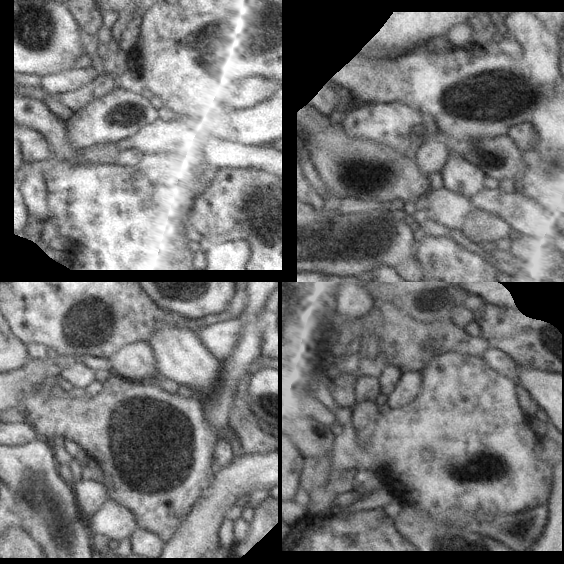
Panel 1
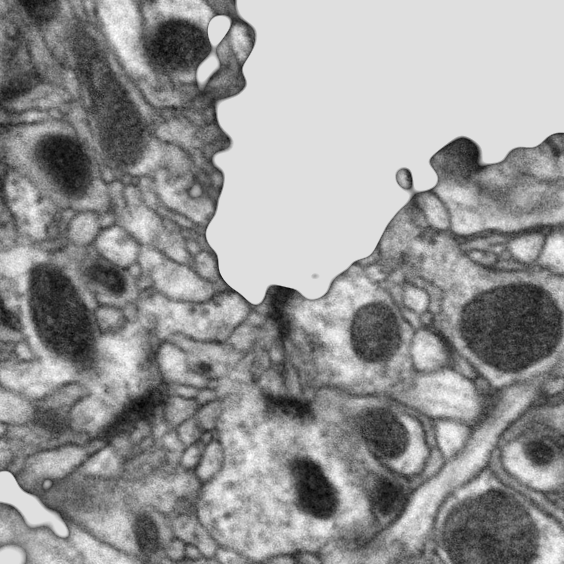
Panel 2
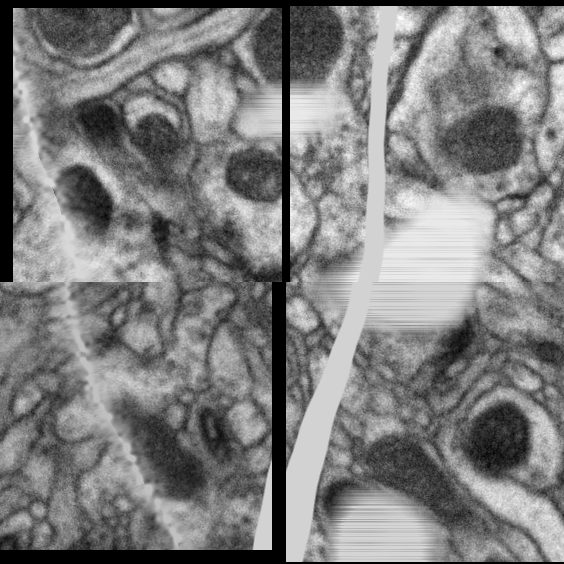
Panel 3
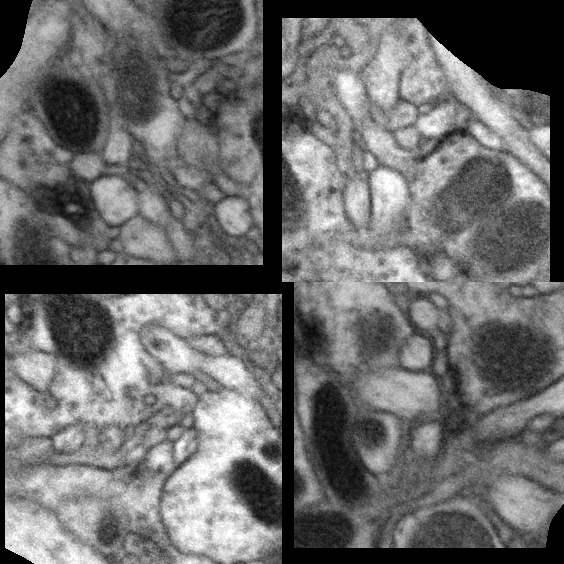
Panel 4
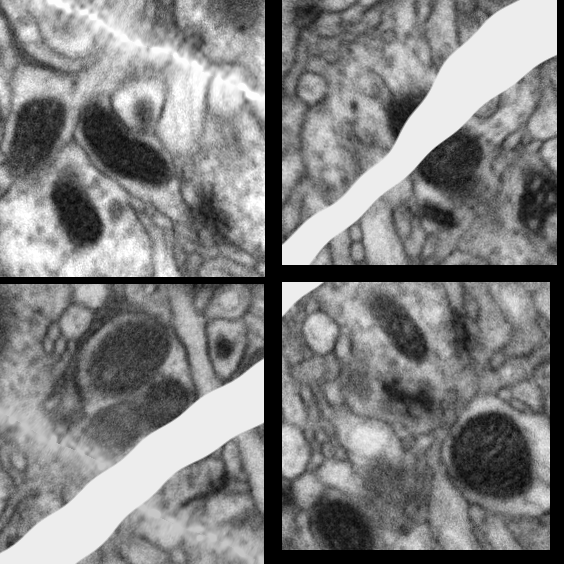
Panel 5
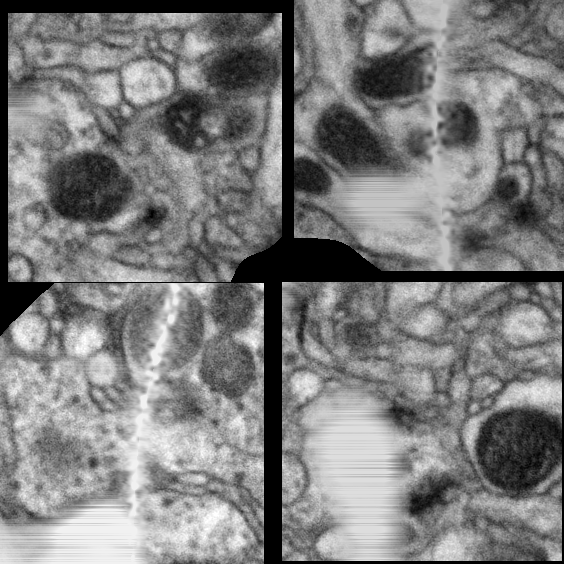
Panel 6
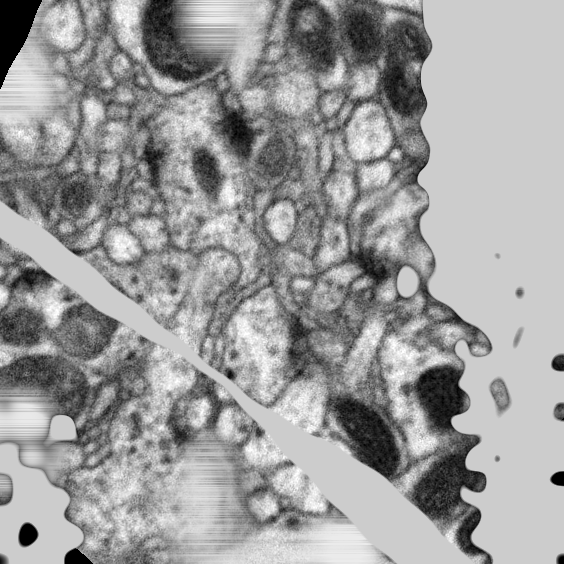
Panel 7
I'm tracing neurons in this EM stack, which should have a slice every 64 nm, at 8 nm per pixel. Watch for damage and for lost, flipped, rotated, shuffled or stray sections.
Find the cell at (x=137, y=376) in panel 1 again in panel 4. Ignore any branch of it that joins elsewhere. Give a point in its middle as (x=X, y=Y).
(x=419, y=350)

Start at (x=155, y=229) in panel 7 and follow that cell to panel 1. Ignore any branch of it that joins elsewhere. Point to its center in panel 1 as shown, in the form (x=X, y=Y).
(x=250, y=91)

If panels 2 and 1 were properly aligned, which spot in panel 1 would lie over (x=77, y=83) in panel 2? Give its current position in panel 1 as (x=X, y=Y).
(x=302, y=224)

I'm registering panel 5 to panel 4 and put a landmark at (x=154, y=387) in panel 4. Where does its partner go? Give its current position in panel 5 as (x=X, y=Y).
(x=402, y=37)

